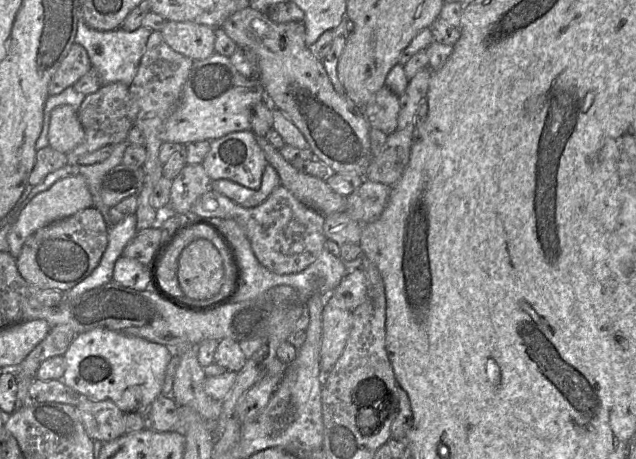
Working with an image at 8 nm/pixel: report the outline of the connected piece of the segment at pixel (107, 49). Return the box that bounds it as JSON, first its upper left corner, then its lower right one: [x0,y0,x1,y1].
[75,18,152,86]

